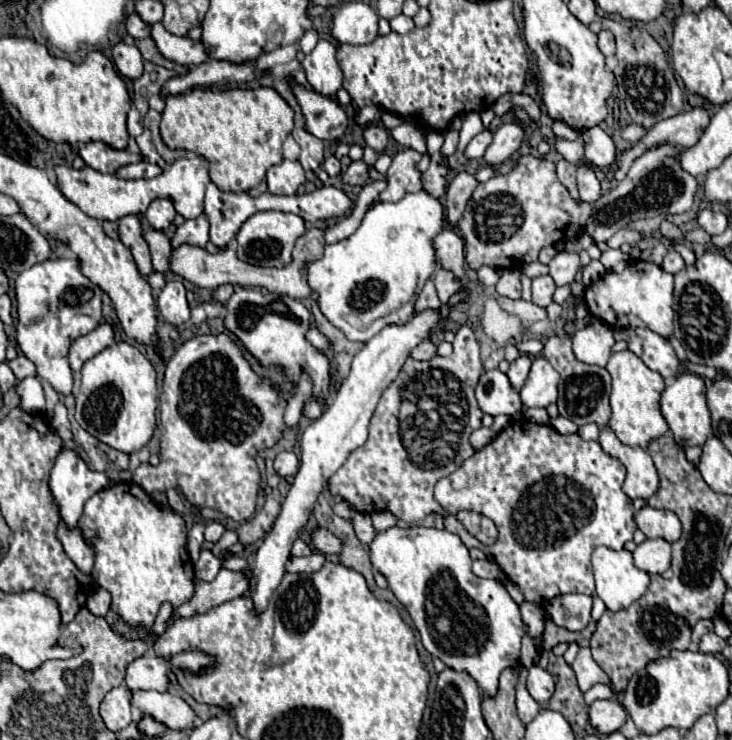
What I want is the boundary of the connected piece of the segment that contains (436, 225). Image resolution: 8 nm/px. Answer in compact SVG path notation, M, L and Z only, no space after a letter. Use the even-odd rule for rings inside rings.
M425 190L405 194L393 204L375 202L365 212L355 234L327 244L323 256L307 264L307 280L317 294L323 316L355 342L367 342L373 334L379 334L383 326L407 323L421 288L437 266L433 238L443 226L445 208ZM351 316L367 328L351 326L345 320Z

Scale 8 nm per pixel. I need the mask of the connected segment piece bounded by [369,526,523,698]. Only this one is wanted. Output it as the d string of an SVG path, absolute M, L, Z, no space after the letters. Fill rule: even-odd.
M393 526L385 532L379 532L369 546L371 564L387 578L395 598L407 608L413 618L415 628L421 634L425 650L439 658L447 668L457 672L467 672L479 686L485 698L495 698L499 686L499 674L505 668L519 666L519 650L523 638L523 620L519 606L513 602L509 592L499 580L479 578L471 570L471 556L465 544L457 534L447 530L411 526L399 528Z

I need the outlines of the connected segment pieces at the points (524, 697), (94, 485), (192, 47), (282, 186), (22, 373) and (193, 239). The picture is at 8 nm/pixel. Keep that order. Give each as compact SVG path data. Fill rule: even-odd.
M525 672L521 674L521 678L519 678L519 684L517 684L517 714L519 714L519 718L525 722L525 724L529 724L533 718L535 718L535 714L539 712L539 704L531 698L531 694L527 692L527 688L525 688Z
M63 448L57 456L57 462L51 470L51 494L59 506L59 514L65 520L65 524L69 528L77 526L77 520L83 514L83 504L97 492L109 488L117 484L117 480L113 480L107 472L99 472L99 470L91 470L83 458L79 458L79 454L71 448Z
M161 24L151 26L151 36L153 36L159 52L177 64L199 66L209 60L209 54L205 50L203 42L191 40L191 38L181 38L175 34L167 34L167 30Z
M283 160L267 170L267 190L271 194L295 194L305 182L305 170L297 160Z
M21 354L21 358L15 358L13 362L9 362L9 366L11 366L13 374L17 376L17 380L23 380L27 376L35 376L35 364L29 358L25 358L23 354Z
M205 214L193 218L193 220L185 220L183 226L179 226L171 238L173 246L179 244L193 244L193 246L205 246L209 242L209 220Z

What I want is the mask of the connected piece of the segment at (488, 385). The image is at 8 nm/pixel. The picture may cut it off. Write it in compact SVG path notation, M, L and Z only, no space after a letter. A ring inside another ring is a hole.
M489 370L481 374L475 388L475 398L485 414L507 414L513 418L523 418L523 402L519 392L511 386L509 378L501 370Z

